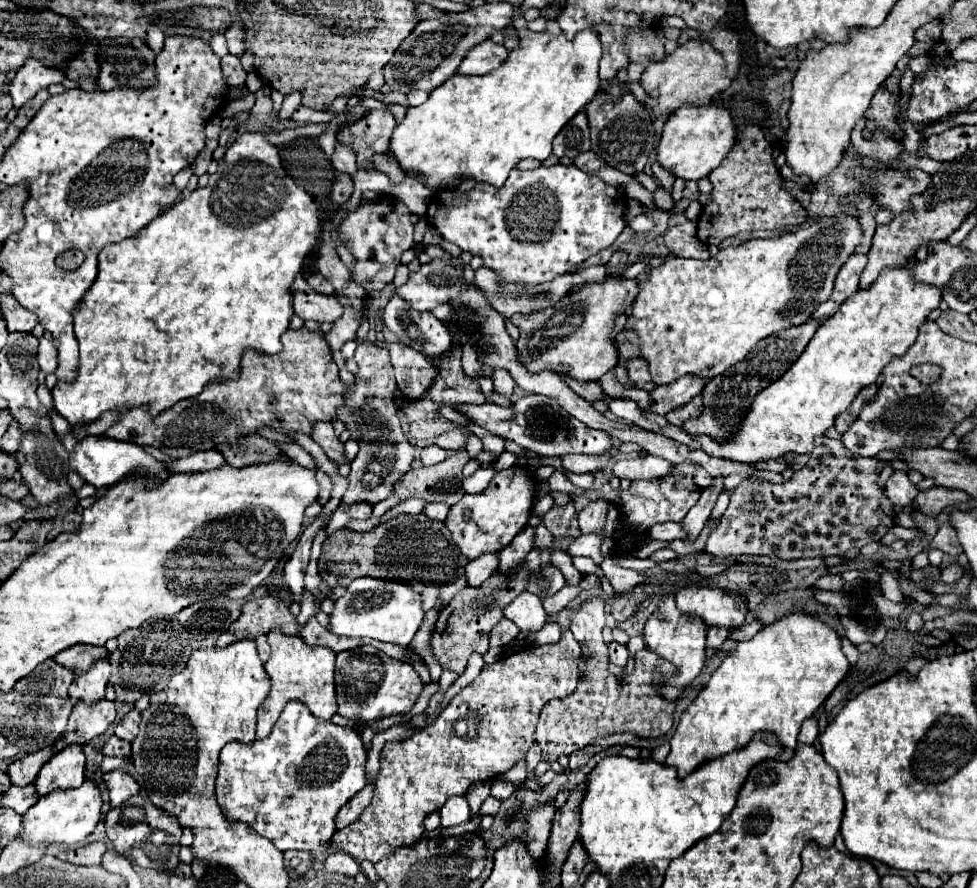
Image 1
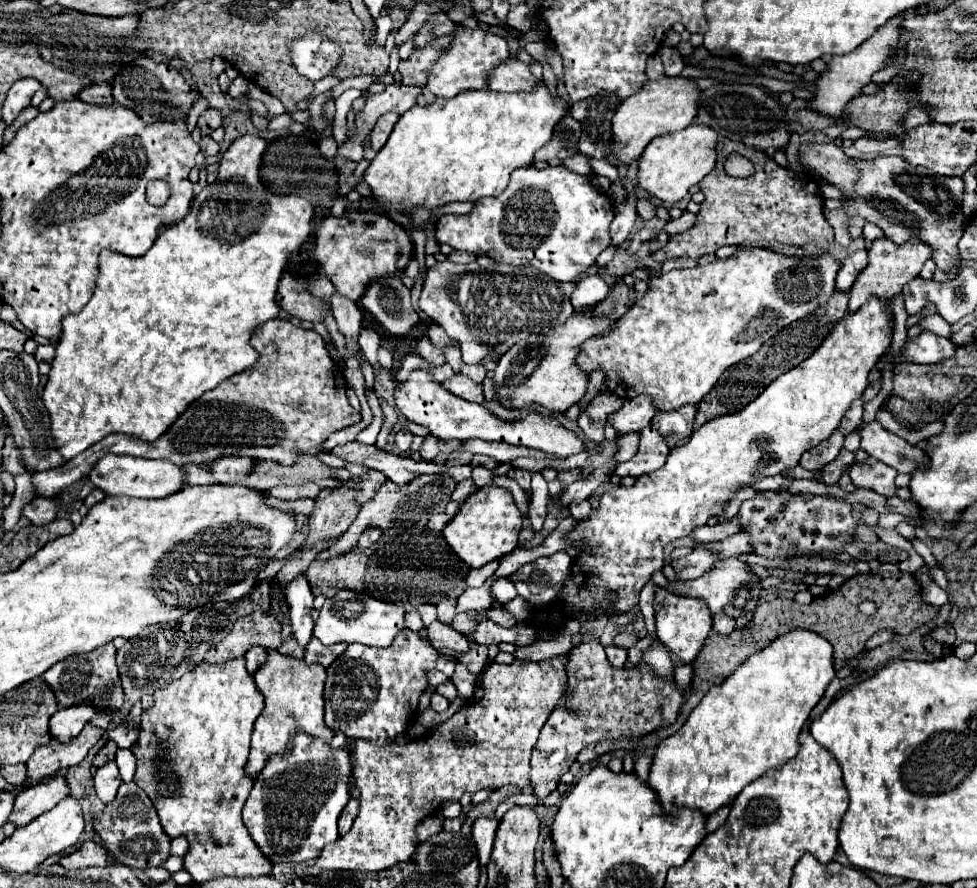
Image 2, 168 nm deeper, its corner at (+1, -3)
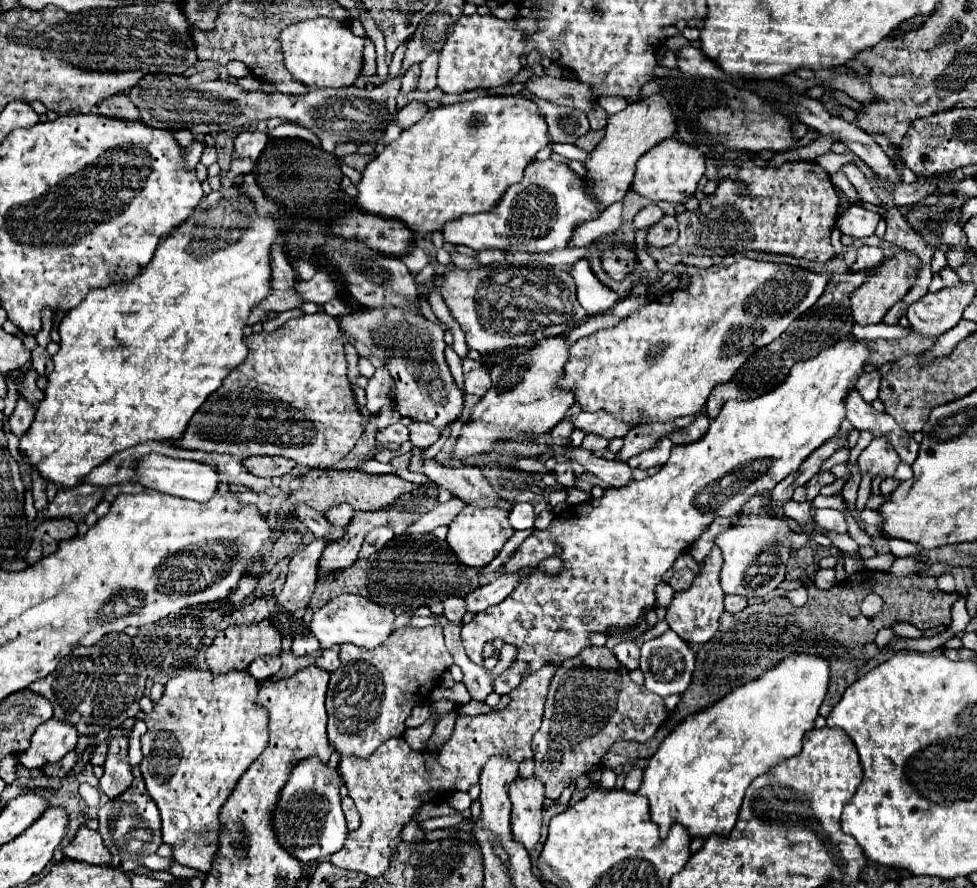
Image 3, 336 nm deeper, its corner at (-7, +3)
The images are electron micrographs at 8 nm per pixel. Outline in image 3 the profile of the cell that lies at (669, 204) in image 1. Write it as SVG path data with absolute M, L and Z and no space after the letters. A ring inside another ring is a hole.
M647 205L647 207L643 207L643 209L635 215L635 227L637 227L637 229L651 227L651 225L655 225L661 217L663 217L663 209L661 209L659 205Z

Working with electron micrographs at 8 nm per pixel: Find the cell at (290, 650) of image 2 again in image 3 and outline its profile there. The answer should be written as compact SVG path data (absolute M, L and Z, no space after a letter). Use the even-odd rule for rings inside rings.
M283 651L281 653L281 661L283 661L283 667L279 669L279 673L273 677L273 679L281 679L281 677L291 677L293 673L297 673L299 669L311 665L315 661L315 655L305 655L305 657L299 657L291 651Z

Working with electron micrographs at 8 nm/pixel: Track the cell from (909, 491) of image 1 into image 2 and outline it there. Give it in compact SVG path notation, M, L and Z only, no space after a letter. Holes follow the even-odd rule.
M873 457L865 459L863 463L853 463L851 471L849 471L851 483L855 487L871 489L871 491L887 495L887 497L895 495L895 489L897 489L895 487L895 475L897 475L897 471L893 471L893 467L879 463Z

